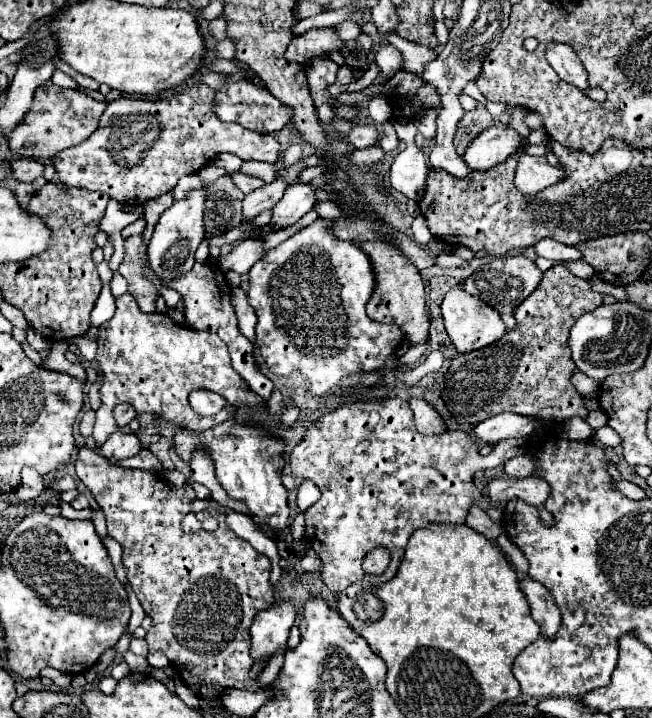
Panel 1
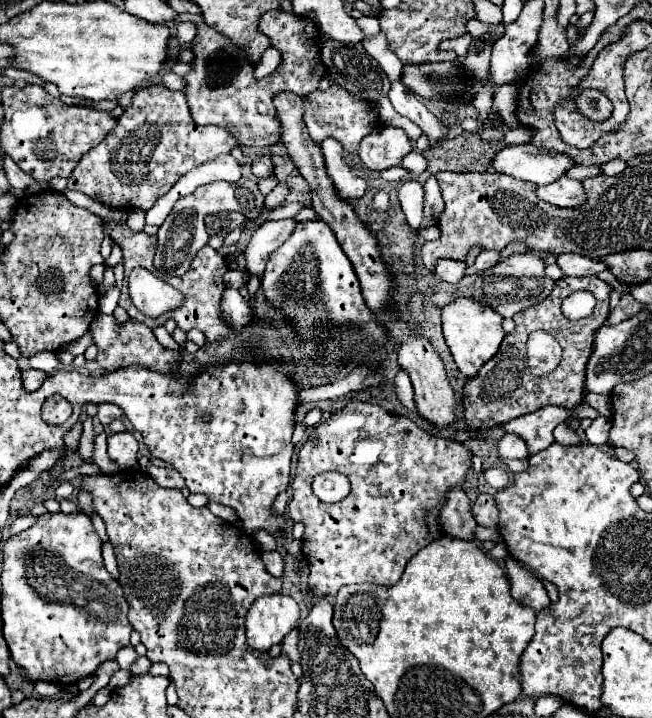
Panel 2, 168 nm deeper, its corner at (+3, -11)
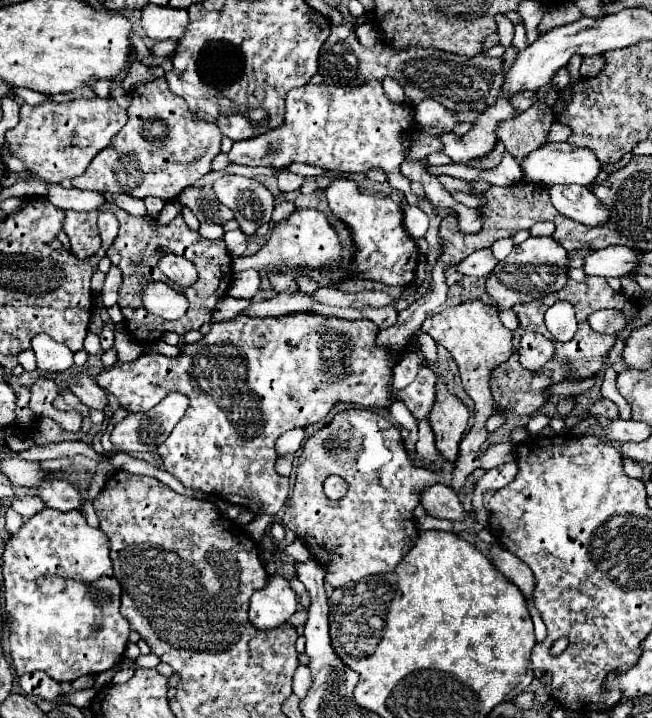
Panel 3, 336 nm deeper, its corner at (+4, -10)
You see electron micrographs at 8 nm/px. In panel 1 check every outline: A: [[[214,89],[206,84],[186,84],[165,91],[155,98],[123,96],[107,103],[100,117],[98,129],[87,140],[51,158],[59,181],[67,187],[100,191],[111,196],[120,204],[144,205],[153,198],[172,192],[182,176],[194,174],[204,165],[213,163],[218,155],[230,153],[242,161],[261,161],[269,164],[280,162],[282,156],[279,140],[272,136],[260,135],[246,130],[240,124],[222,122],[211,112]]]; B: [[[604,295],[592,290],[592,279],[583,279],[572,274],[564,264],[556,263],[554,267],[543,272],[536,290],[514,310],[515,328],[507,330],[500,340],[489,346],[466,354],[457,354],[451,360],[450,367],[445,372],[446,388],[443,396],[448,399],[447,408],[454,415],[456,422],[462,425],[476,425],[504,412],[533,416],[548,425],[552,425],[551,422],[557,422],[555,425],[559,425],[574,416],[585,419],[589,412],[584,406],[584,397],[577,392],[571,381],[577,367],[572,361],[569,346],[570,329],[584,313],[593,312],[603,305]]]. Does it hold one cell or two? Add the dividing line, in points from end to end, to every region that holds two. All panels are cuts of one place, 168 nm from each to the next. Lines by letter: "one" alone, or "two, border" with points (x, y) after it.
A: one
B: one

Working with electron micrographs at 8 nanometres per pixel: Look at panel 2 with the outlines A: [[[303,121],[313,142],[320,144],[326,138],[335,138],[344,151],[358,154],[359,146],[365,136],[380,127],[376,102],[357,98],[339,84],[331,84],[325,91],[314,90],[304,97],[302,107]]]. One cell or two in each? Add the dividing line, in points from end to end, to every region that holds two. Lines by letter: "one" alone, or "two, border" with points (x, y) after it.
A: one

